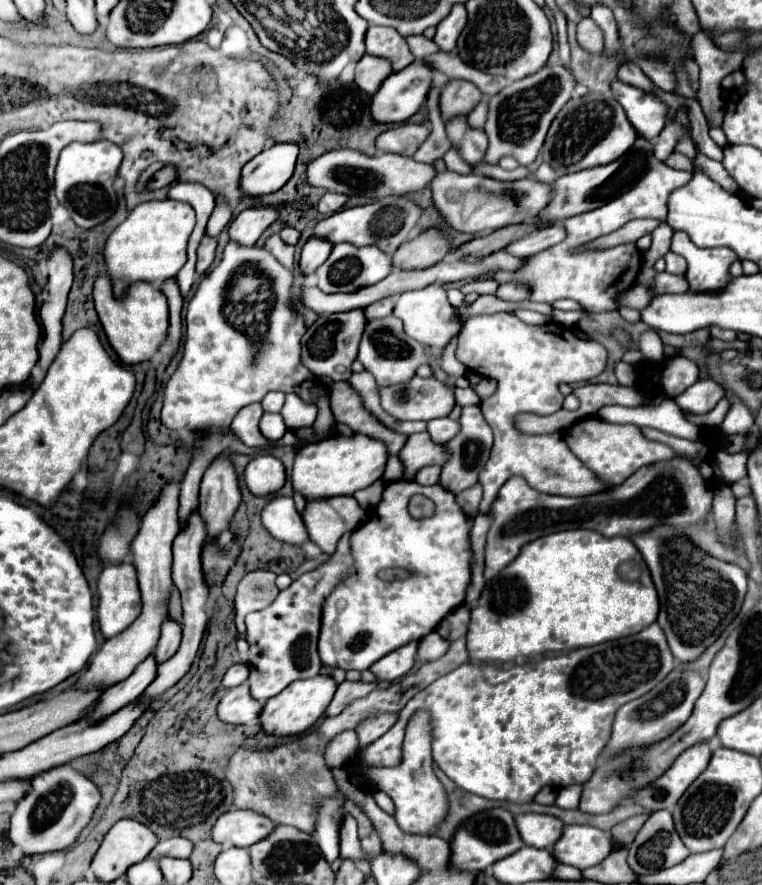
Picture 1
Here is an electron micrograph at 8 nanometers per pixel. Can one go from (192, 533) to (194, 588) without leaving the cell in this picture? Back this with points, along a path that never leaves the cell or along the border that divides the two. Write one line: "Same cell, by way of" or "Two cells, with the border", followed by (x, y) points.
Same cell, by way of (191, 561)

